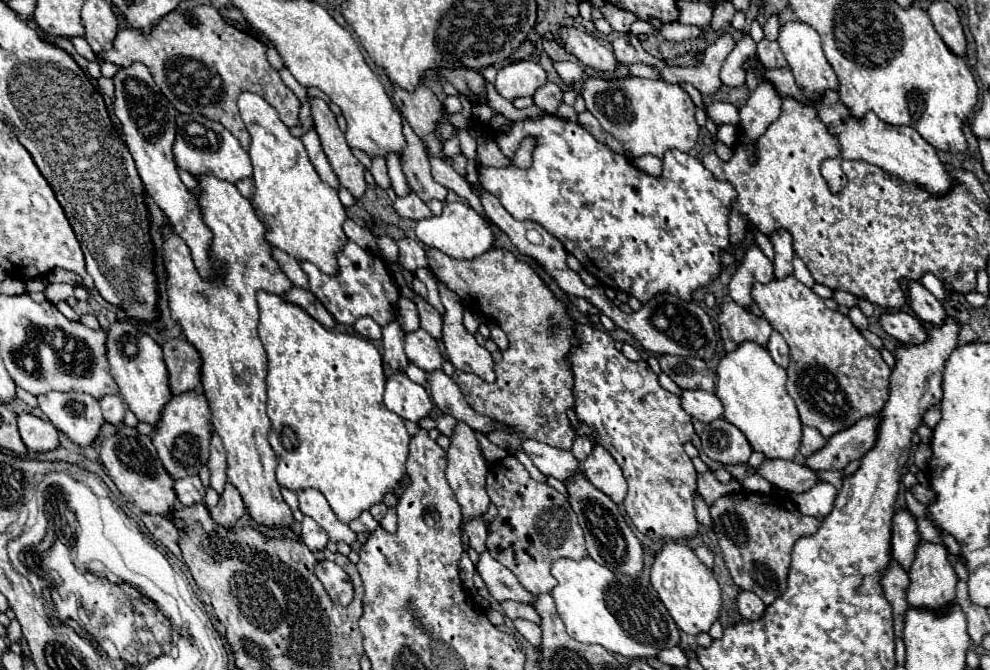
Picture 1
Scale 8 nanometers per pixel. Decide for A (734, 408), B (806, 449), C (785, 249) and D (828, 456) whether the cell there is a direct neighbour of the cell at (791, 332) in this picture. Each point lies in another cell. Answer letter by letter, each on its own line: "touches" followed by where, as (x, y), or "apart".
A: touches (792, 398)
B: touches (817, 429)
C: touches (783, 278)
D: touches (852, 425)

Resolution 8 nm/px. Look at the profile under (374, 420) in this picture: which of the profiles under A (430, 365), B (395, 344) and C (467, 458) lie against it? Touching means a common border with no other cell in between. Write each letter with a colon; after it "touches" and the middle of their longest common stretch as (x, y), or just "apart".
A: apart
B: touches (381, 356)
C: apart

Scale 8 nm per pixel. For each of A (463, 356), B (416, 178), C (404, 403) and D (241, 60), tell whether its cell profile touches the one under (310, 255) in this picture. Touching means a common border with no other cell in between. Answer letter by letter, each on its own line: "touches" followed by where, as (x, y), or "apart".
A: apart
B: apart
C: apart
D: touches (269, 105)

